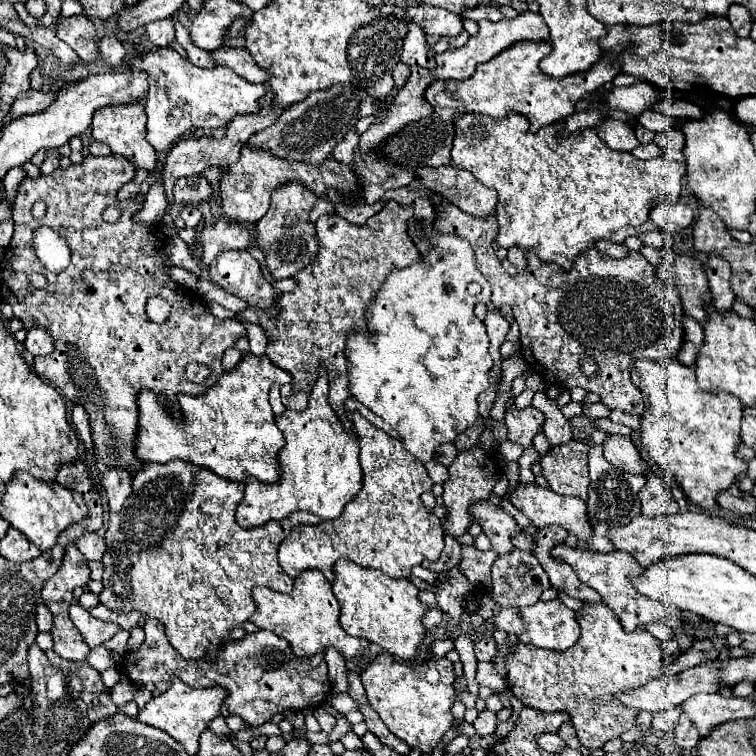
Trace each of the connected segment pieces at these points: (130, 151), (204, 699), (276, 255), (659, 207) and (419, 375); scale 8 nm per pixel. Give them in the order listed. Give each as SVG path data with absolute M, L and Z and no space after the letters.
M131 102L131 104L113 104L113 106L103 106L93 114L93 128L95 128L95 140L107 144L113 154L119 156L127 156L127 160L131 160L135 164L135 168L145 168L149 172L153 172L157 168L157 152L155 148L151 148L151 144L145 138L145 108L139 102Z
M173 680L171 688L167 692L163 692L157 698L151 698L149 704L143 710L139 710L137 720L167 732L169 736L179 740L187 748L187 752L195 754L195 752L199 752L199 736L201 736L201 732L209 726L209 722L213 718L217 718L221 714L219 710L221 710L221 704L223 704L225 698L227 698L227 690L221 688L221 686L191 688L191 686L183 684L181 680Z
M289 182L277 186L271 198L273 204L269 206L267 214L257 222L257 246L265 252L267 268L275 280L293 278L295 272L299 272L303 266L315 262L317 238L315 238L315 226L309 222L309 212L317 196L303 184Z
M657 202L651 212L649 218L663 230L663 232L675 232L675 230L683 230L687 226L693 224L695 214L693 210L683 204L683 202Z
M433 228L431 232L431 250L427 252L421 252L421 258L415 262L415 264L409 264L405 268L399 268L399 270L391 270L389 276L383 280L377 296L369 302L367 310L365 310L365 322L367 322L367 328L365 330L351 330L351 334L347 336L347 344L345 344L345 354L347 354L347 380L349 380L349 392L355 400L359 400L363 406L367 406L373 414L381 416L395 432L399 432L401 436L401 442L403 442L403 448L407 452L411 452L419 462L429 462L433 458L433 452L445 444L445 442L455 442L455 438L469 426L475 424L475 420L479 418L479 410L477 410L477 396L487 390L491 386L489 382L489 372L493 368L493 360L487 352L489 348L489 336L485 332L485 324L473 314L473 306L477 304L477 294L483 292L483 302L489 302L491 300L491 286L487 282L487 278L477 270L475 266L475 254L471 250L471 244L461 238L461 236L451 236L451 234L443 234L439 232L437 228Z

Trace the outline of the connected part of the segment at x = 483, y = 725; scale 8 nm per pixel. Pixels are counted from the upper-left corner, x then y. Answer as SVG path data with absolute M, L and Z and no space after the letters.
M483 710L483 712L479 712L479 718L473 722L473 726L475 726L475 730L477 730L479 736L489 736L495 730L495 722L497 722L495 712Z

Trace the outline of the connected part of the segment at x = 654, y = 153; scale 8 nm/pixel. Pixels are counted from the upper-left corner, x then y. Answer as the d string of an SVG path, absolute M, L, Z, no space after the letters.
M651 142L651 144L643 144L643 146L637 146L637 148L633 148L633 156L641 158L641 160L657 158L659 154L661 154L661 150L659 150L659 146L657 146L655 142Z

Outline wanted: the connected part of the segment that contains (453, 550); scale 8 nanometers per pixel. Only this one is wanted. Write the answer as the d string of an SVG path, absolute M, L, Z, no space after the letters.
M445 536L445 548L437 562L427 562L427 568L433 572L447 572L461 562L461 544L453 536Z

